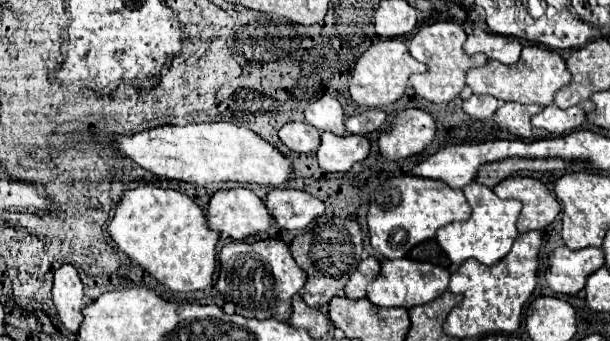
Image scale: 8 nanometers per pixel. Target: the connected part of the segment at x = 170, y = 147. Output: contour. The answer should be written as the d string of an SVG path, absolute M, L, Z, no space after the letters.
M229 122L159 126L133 136L115 136L111 148L129 156L145 170L167 178L183 180L195 186L219 182L249 182L261 186L281 186L293 178L293 164L267 140L253 130Z

